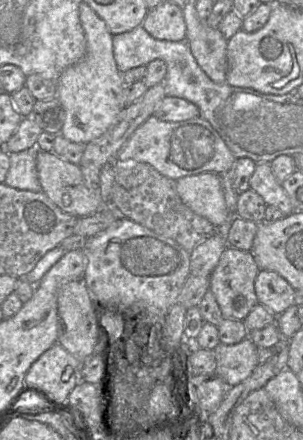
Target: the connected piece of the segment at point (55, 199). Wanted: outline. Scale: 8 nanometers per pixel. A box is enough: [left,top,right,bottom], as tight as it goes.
[36,151,108,217]

